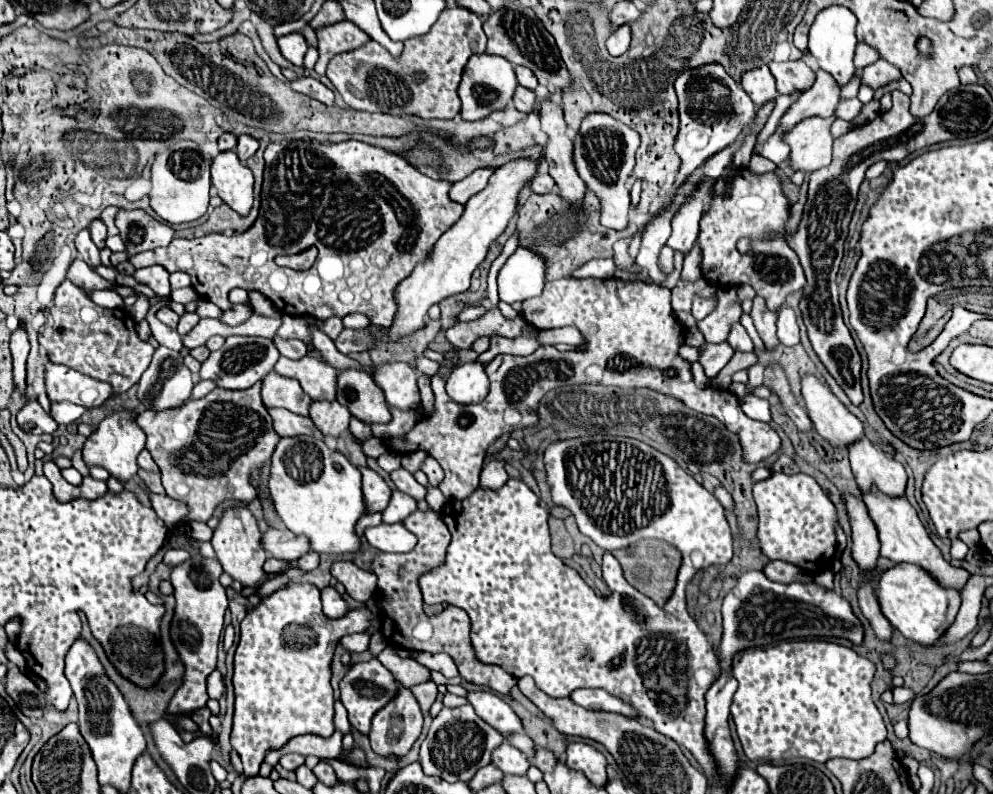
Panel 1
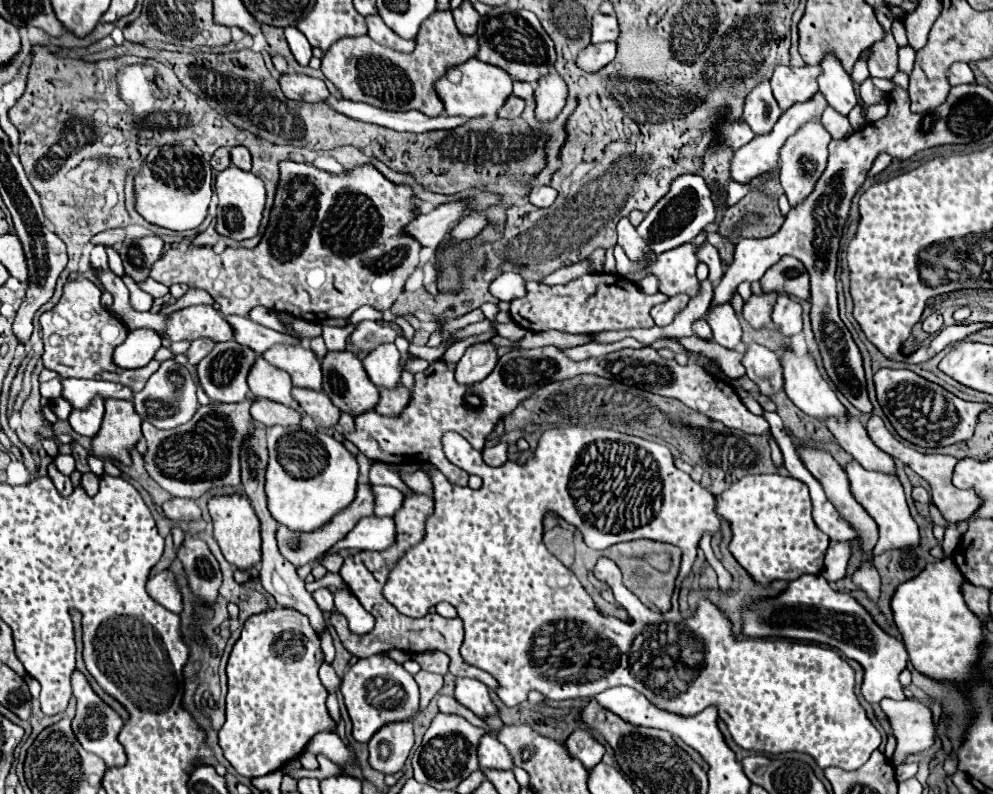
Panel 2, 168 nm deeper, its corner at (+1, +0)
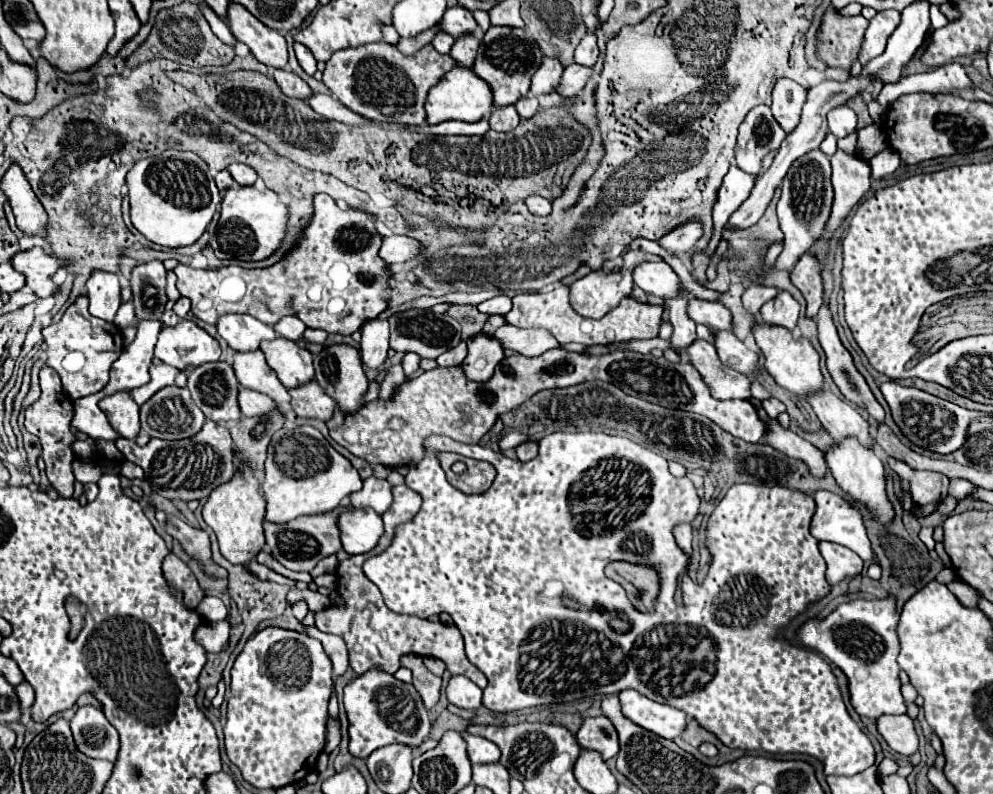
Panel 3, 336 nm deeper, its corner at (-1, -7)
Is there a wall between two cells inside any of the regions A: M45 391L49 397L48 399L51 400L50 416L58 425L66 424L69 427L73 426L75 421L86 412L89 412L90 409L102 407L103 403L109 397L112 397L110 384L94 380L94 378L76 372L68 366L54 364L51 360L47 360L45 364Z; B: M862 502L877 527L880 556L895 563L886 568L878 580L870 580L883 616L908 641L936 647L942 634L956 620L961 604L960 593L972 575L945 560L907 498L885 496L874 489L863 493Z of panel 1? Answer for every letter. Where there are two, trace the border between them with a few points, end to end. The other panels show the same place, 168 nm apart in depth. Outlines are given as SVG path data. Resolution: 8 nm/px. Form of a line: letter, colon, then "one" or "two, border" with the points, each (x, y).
A: two, border (51, 403), (71, 401), (90, 408)
B: two, border (895, 564), (900, 561), (914, 563), (926, 571), (942, 587), (955, 589), (959, 593)

